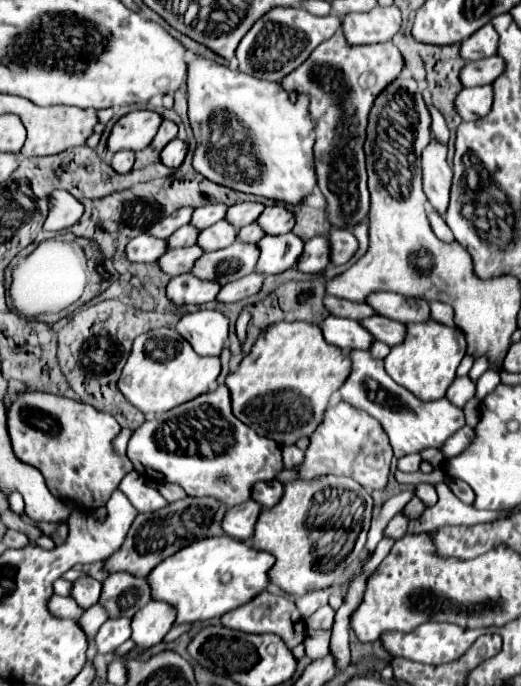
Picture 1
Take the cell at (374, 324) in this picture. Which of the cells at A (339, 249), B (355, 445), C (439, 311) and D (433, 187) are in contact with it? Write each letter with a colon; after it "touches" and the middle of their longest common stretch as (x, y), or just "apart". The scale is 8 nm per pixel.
A: apart
B: apart
C: apart
D: apart

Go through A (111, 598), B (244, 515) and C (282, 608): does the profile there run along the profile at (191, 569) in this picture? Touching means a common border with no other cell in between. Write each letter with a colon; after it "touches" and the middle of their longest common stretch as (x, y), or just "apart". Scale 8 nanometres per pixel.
A: touches (149, 587)
B: touches (236, 537)
C: touches (243, 604)

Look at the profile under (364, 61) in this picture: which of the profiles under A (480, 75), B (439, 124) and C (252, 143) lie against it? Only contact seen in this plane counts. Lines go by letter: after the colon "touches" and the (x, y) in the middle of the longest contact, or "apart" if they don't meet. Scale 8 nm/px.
A: apart
B: apart
C: touches (311, 126)

